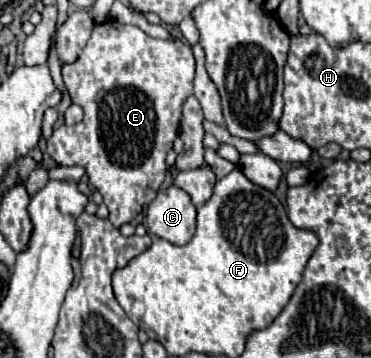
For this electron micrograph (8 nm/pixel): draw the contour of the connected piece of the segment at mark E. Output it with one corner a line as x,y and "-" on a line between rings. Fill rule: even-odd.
108,20
94,26
94,32
80,58
74,64
62,66
62,76
72,102
82,106
84,118
80,124
64,124
60,128
54,128
52,136
46,140
46,152
60,166
78,164
86,168
92,186
102,194
104,204
108,206
108,220
116,228
120,228
122,224
132,222
144,210
144,206
156,198
156,192
166,178
168,168
164,164
164,158
172,148
174,138
178,136
182,104
192,94
192,46
178,36
160,40
144,34
138,26

